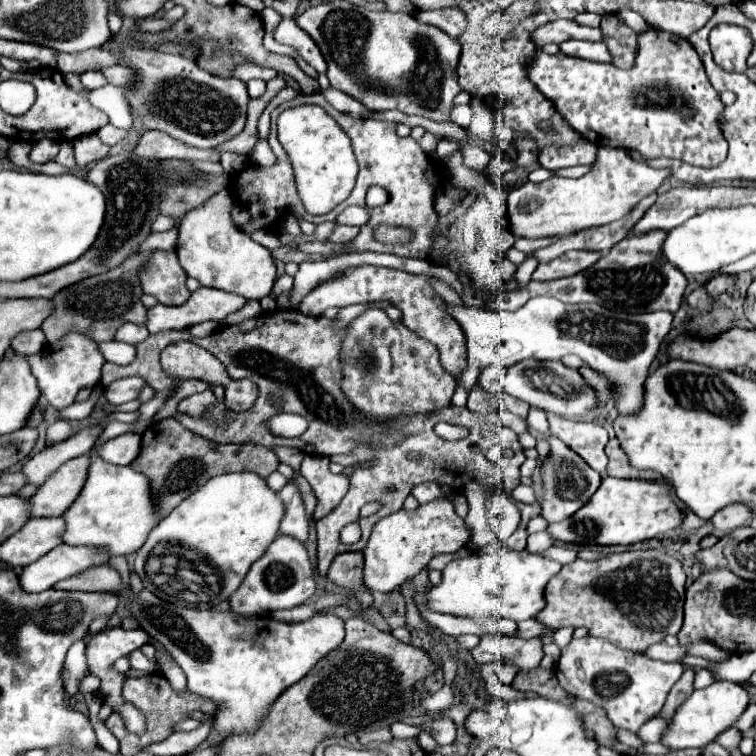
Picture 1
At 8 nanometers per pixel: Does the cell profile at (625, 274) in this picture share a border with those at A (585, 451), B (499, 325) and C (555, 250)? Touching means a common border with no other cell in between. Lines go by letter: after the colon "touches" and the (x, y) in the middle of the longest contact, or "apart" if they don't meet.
A: apart
B: touches (588, 302)
C: touches (614, 245)

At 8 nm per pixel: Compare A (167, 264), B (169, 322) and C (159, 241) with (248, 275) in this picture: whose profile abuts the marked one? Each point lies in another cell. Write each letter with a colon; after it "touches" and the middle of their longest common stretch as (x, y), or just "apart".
A: touches (180, 263)
B: touches (225, 291)
C: touches (176, 239)

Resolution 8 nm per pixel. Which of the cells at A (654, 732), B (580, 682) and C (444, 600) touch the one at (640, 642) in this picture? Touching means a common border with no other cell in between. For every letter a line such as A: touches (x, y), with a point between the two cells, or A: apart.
A: apart
B: touches (615, 644)
C: touches (544, 592)

